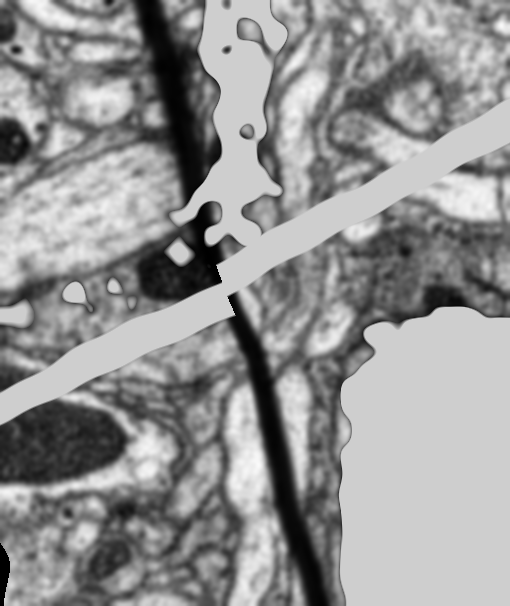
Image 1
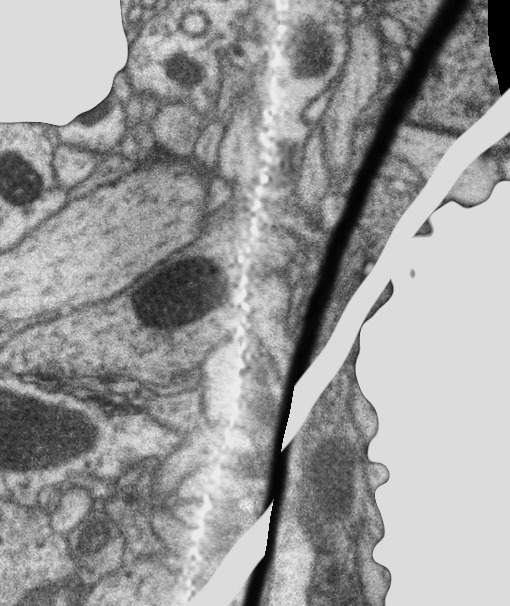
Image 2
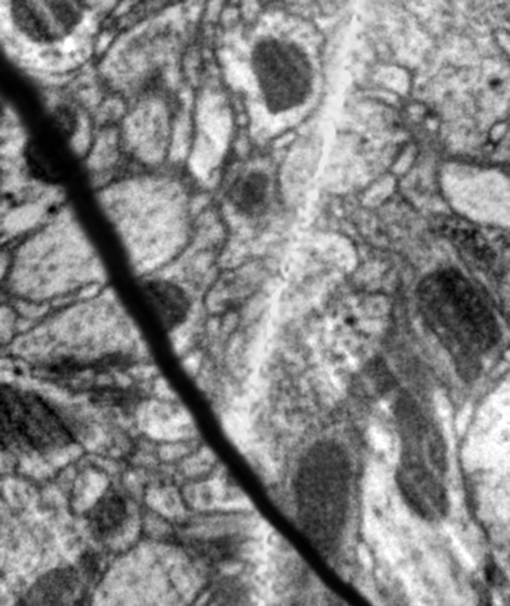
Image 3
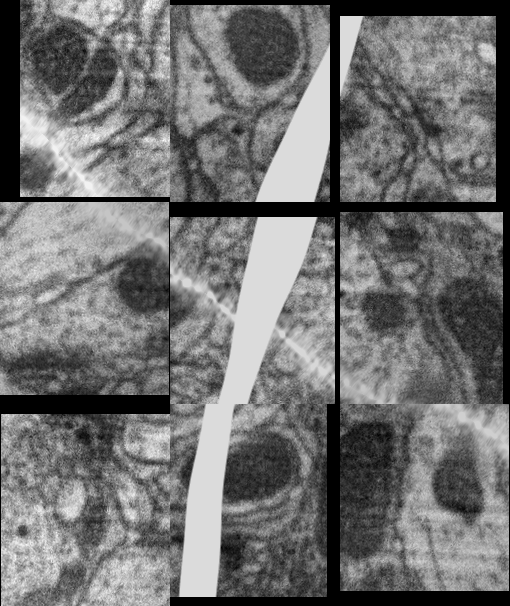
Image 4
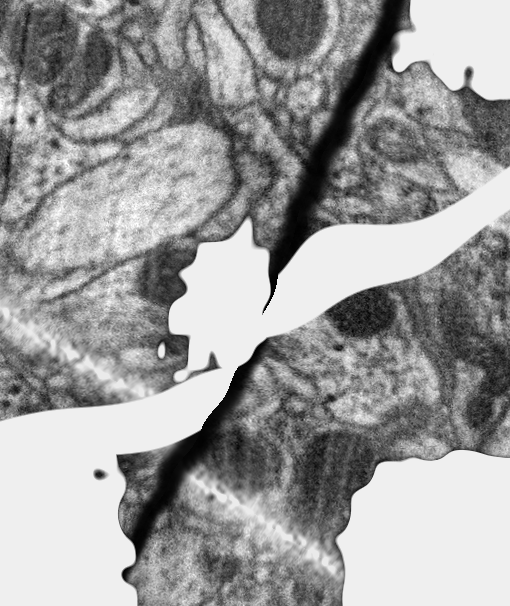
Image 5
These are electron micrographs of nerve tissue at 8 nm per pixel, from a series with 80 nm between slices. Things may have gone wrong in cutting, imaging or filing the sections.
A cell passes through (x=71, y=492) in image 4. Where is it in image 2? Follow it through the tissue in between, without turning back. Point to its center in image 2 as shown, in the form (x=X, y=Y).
(x=76, y=504)

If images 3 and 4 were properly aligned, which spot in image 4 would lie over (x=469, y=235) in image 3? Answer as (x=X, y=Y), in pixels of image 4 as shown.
(x=480, y=240)

